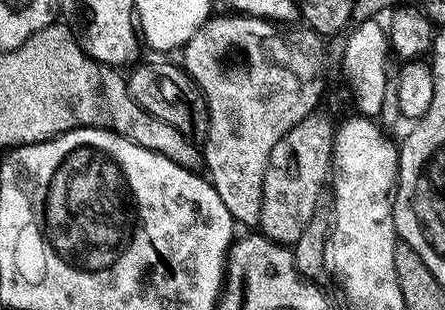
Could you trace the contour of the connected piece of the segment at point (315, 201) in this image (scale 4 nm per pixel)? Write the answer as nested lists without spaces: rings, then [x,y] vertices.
[[[302,133],[287,134],[274,147],[270,165],[267,166],[263,185],[262,217],[259,230],[261,234],[276,244],[292,248],[306,233],[307,226],[320,210],[322,195],[328,187],[335,156],[335,134]]]

